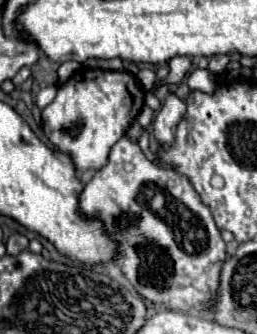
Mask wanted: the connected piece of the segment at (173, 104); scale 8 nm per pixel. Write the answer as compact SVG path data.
M169 92L161 104L161 110L155 114L155 120L153 120L153 134L159 140L159 144L165 144L165 146L171 144L177 122L183 118L183 114L185 114L185 102L181 102L181 98Z

